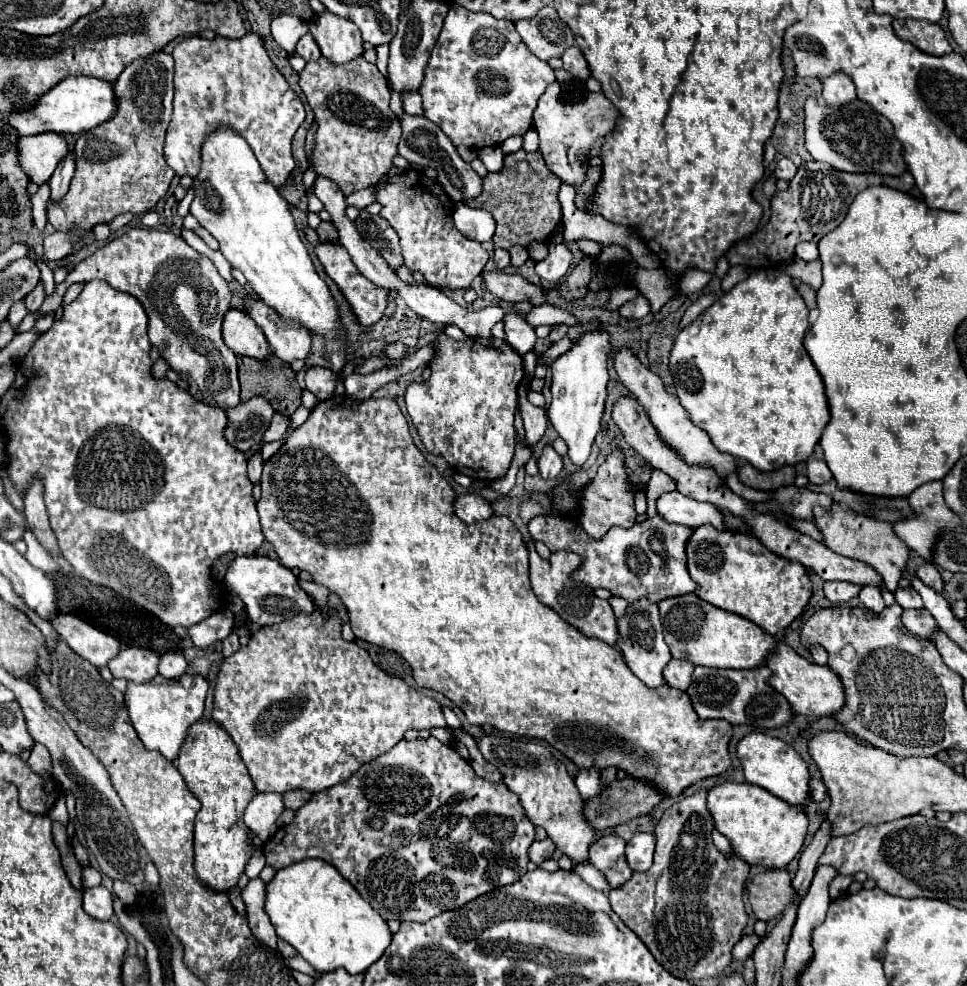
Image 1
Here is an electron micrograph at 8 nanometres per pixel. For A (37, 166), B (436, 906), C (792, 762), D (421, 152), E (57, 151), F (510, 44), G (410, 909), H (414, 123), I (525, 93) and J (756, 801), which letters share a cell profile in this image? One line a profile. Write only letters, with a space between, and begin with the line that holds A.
A E
B G
C
D H
F I
J

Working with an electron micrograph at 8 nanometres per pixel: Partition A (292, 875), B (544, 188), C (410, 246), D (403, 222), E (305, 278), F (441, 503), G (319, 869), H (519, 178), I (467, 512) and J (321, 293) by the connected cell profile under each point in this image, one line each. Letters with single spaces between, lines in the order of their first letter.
A G
B H
C D
E J
F
I

